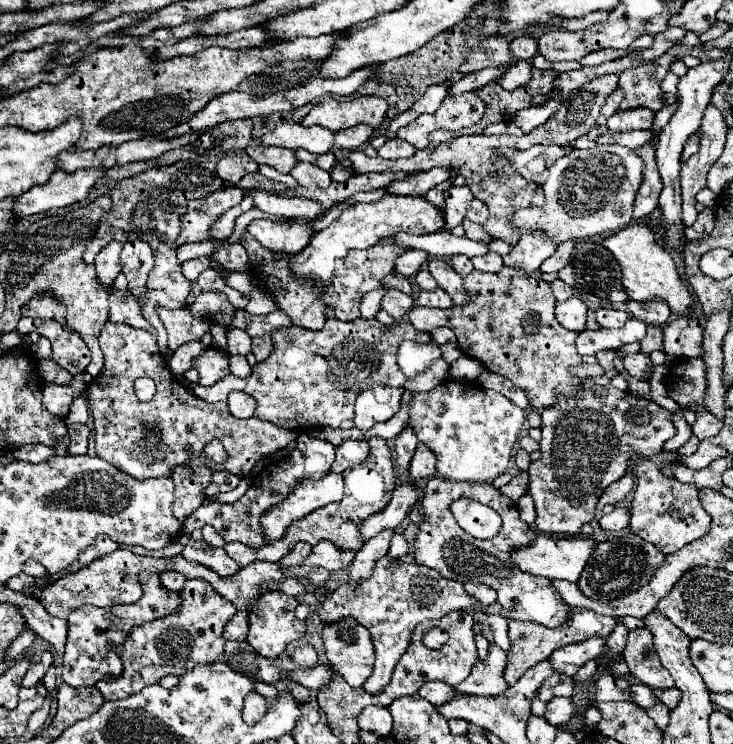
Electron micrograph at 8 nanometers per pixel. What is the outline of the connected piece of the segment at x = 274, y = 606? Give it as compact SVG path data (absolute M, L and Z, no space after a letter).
M267 590L263 592L255 604L249 608L249 632L247 632L247 642L267 660L277 660L289 642L303 638L305 636L305 622L295 616L297 608L297 598L287 596L281 590Z

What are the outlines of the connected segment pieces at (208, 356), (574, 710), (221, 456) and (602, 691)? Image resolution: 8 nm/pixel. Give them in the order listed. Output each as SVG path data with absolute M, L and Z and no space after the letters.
M215 348L205 350L197 360L195 360L195 368L199 370L199 384L201 386L213 386L215 382L219 382L223 376L229 374L229 362L227 362L227 354Z
M553 698L547 704L545 718L547 718L547 722L551 722L555 726L569 724L577 716L581 716L581 710L575 706L575 702L571 698Z
M211 440L207 446L205 446L205 454L209 460L217 462L217 464L225 464L227 462L227 452L223 450L221 442L219 440Z
M609 672L601 674L601 678L597 680L597 696L595 696L595 702L613 702L613 700L623 700L623 692L617 690L613 678Z

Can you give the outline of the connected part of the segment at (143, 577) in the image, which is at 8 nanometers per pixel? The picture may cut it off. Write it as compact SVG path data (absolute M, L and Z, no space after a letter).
M139 572L139 584L143 588L143 596L135 604L115 605L111 608L84 605L70 614L67 648L61 664L61 678L65 684L81 688L95 686L99 680L107 676L121 676L123 660L115 652L115 648L125 644L131 630L135 626L143 626L151 620L179 612L181 592L167 590L161 584L159 572Z

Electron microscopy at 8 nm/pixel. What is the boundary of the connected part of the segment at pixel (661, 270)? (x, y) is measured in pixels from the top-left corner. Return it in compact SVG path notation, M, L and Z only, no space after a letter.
M631 224L623 228L621 232L609 236L603 240L603 246L619 260L623 270L623 286L631 300L637 302L651 302L651 300L663 300L677 316L687 316L695 308L695 296L687 288L687 282L677 272L677 266L667 250L663 250L655 238L653 232L643 224Z

